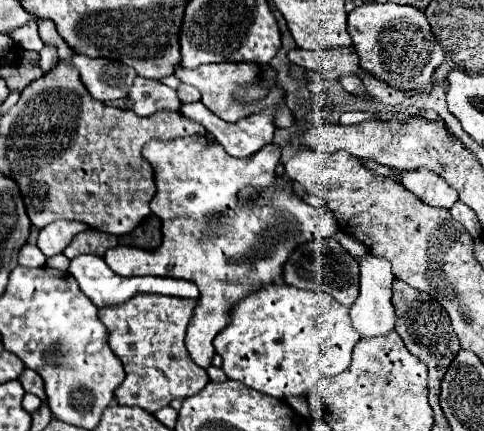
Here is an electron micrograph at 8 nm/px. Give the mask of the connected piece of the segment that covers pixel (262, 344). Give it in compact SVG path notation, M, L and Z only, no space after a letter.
M270 283L248 293L230 309L228 325L216 335L214 349L224 359L222 369L228 379L240 381L266 395L288 399L292 395L308 395L322 377L342 373L350 365L352 349L360 341L360 333L350 323L350 309L340 305L332 295L320 291L298 289L286 283Z

